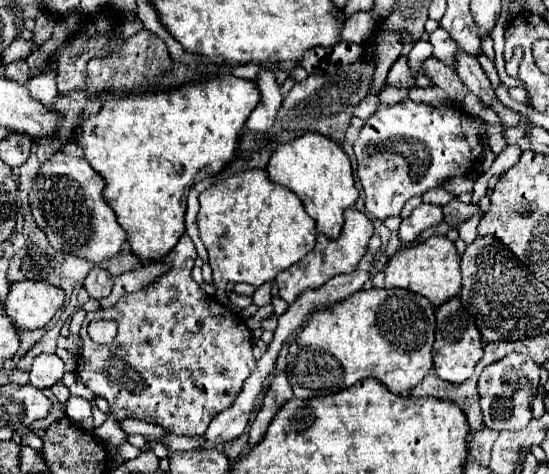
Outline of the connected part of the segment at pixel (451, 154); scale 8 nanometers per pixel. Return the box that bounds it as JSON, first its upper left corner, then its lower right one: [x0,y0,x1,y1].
[354,99,508,221]

